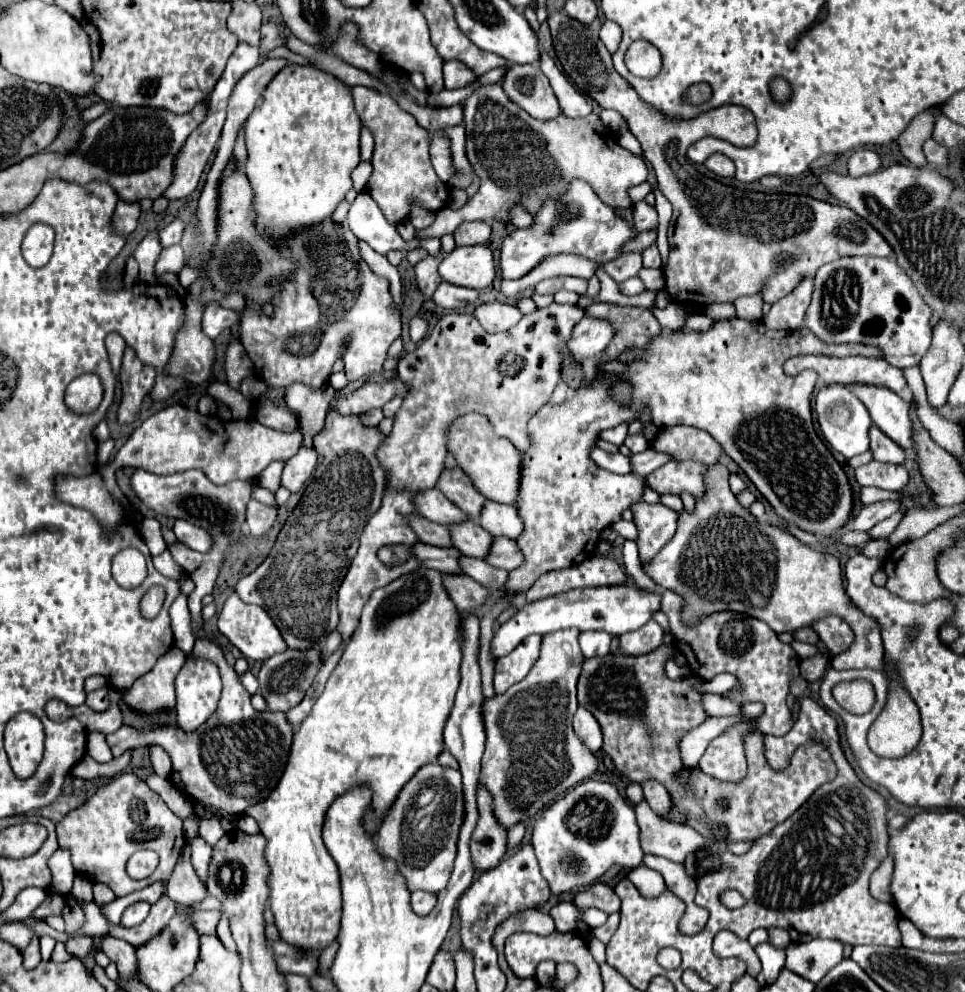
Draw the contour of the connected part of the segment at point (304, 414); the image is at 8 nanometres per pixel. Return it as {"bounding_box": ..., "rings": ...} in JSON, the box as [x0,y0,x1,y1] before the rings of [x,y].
{"bounding_box":[285,383,335,447],"rings":[[[293,383],[293,387],[289,385],[285,391],[285,401],[287,405],[293,403],[293,409],[297,409],[301,413],[301,427],[305,431],[303,445],[311,447],[313,445],[313,437],[317,431],[321,431],[325,423],[327,407],[335,395],[335,389],[331,385],[325,385],[321,389],[313,389],[301,383]]]}

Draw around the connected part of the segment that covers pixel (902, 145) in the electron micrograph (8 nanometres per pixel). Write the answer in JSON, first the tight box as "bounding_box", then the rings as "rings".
{"bounding_box":[897,109,935,165],"rings":[[[935,109],[923,111],[919,117],[915,117],[913,123],[909,123],[909,127],[905,129],[905,133],[901,133],[901,137],[897,139],[899,151],[901,151],[913,165],[927,165],[921,145],[931,137],[933,123],[935,123],[933,119],[935,119]]]}

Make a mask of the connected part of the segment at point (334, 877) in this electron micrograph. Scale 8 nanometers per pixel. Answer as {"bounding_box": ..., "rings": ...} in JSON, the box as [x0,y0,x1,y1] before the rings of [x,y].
{"bounding_box":[247,567,463,951],"rings":[[[419,567],[419,569],[399,577],[395,581],[391,581],[389,585],[385,585],[381,589],[375,589],[371,593],[369,601],[363,607],[361,623],[355,629],[355,633],[351,635],[351,641],[345,647],[339,665],[331,673],[331,677],[329,677],[329,681],[325,685],[325,691],[321,693],[321,697],[313,705],[313,711],[309,713],[309,717],[295,731],[291,753],[289,753],[289,761],[287,761],[287,769],[285,769],[279,785],[273,789],[273,793],[271,793],[271,797],[267,797],[267,801],[263,801],[259,805],[253,805],[253,809],[247,809],[247,815],[251,815],[259,823],[261,833],[267,839],[265,857],[267,857],[267,863],[271,867],[271,877],[269,877],[271,897],[269,897],[269,903],[271,903],[271,911],[275,915],[275,925],[277,925],[283,941],[293,943],[293,945],[297,945],[301,949],[307,949],[307,951],[325,949],[337,937],[337,927],[339,927],[339,921],[341,921],[339,871],[337,871],[337,865],[335,865],[333,857],[327,853],[327,849],[323,845],[323,837],[321,837],[321,831],[323,831],[321,827],[323,827],[323,819],[325,819],[325,813],[327,813],[329,805],[339,795],[343,795],[345,791],[349,791],[349,789],[353,789],[357,785],[369,785],[373,789],[373,803],[371,803],[373,811],[367,813],[365,827],[369,831],[375,831],[379,819],[383,817],[383,813],[387,813],[387,805],[391,805],[391,801],[395,801],[399,789],[411,779],[411,773],[415,773],[415,769],[419,769],[421,765],[435,761],[437,755],[443,751],[443,727],[445,727],[447,717],[451,713],[451,707],[453,707],[453,701],[455,701],[455,693],[457,693],[457,687],[459,687],[459,681],[461,681],[459,667],[461,667],[461,659],[463,659],[463,651],[461,651],[461,623],[463,621],[461,621],[461,613],[457,611],[455,603],[451,601],[449,593],[447,593],[447,589],[443,587],[443,579],[441,577],[443,575],[439,571],[435,571],[435,569]]]}

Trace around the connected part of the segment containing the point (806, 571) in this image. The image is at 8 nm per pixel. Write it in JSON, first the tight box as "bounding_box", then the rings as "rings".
{"bounding_box":[643,463,885,669],"rings":[[[719,463],[711,465],[711,493],[707,493],[703,501],[695,503],[695,513],[691,515],[687,511],[679,513],[679,525],[675,537],[661,549],[661,553],[655,557],[655,561],[651,561],[651,565],[643,565],[643,569],[653,577],[653,581],[659,587],[671,589],[685,597],[683,619],[687,623],[695,623],[699,615],[731,609],[765,621],[775,633],[793,633],[801,627],[811,627],[815,621],[823,617],[837,615],[855,629],[855,639],[849,649],[832,657],[833,668],[881,669],[885,657],[881,627],[877,619],[869,617],[861,609],[855,609],[855,605],[847,597],[843,589],[839,561],[829,553],[821,553],[803,545],[799,539],[795,539],[793,535],[789,535],[779,527],[771,525],[763,527],[761,523],[757,523],[755,517],[731,493],[727,477],[729,471],[723,465]]]}

